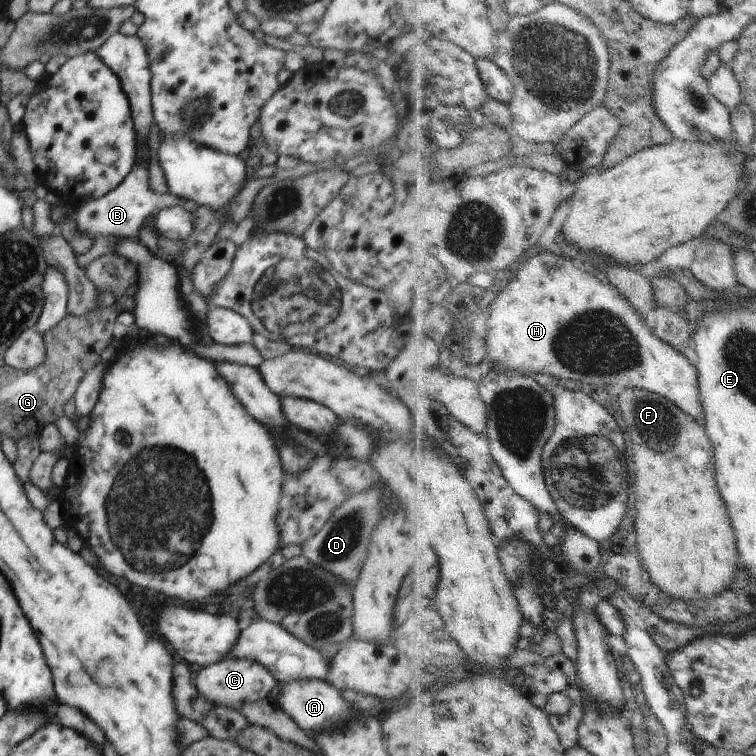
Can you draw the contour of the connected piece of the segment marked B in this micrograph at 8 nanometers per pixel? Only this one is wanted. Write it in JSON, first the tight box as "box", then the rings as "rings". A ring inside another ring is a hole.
{"box":[76,161,182,238],"rings":[[[135,161],[129,175],[116,187],[114,192],[106,194],[100,200],[92,200],[84,204],[76,214],[76,228],[80,234],[96,238],[96,236],[126,236],[134,238],[144,218],[157,214],[159,210],[182,204],[182,200],[168,190],[154,191],[149,187],[149,163]]]}

